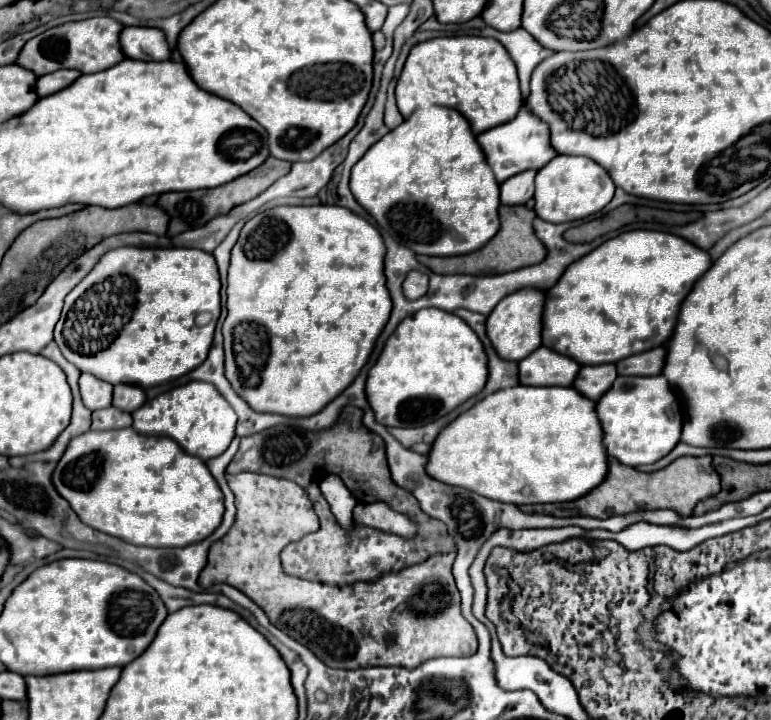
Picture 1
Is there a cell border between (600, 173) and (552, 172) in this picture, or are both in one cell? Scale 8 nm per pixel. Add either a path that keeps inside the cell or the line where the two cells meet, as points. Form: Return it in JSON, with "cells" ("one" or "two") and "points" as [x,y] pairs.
{"cells":"one","points":[[589,172],[572,165]]}

